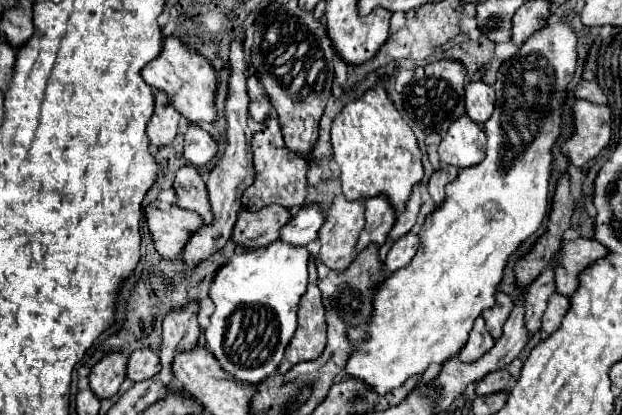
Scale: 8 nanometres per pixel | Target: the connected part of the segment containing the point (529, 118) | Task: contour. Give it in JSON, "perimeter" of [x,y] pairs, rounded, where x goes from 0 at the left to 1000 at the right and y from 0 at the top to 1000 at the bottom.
{"perimeter":[[[902,41],[895,46],[892,55],[883,46],[883,55],[876,55],[870,70],[863,70],[863,80],[857,80],[838,113],[834,123],[818,142],[812,147],[802,171],[799,171],[799,200],[796,200],[796,219],[799,219],[799,253],[796,253],[796,272],[793,282],[777,301],[777,320],[783,330],[783,378],[770,393],[770,398],[760,398],[754,407],[741,407],[735,431],[728,441],[722,441],[719,451],[719,475],[712,484],[712,494],[703,499],[703,508],[696,508],[693,518],[686,518],[677,557],[674,557],[674,576],[677,576],[677,595],[670,605],[670,614],[664,619],[664,629],[641,648],[638,658],[625,663],[609,692],[606,692],[606,706],[603,706],[603,749],[600,749],[600,773],[593,783],[580,783],[580,788],[561,788],[558,802],[561,802],[561,817],[574,827],[574,841],[571,851],[564,855],[564,865],[558,870],[558,884],[555,884],[555,904],[558,908],[574,908],[574,913],[584,913],[590,918],[609,952],[619,952],[622,942],[648,928],[658,908],[670,904],[670,899],[680,899],[693,875],[706,875],[712,880],[725,855],[735,855],[741,831],[748,831],[751,812],[754,812],[754,798],[760,793],[760,778],[764,769],[786,740],[793,740],[796,730],[796,706],[799,706],[799,692],[809,672],[809,658],[812,658],[812,643],[822,624],[822,614],[834,600],[834,590],[850,576],[857,561],[863,561],[879,518],[883,518],[883,446],[886,446],[886,427],[889,427],[889,349],[895,345],[895,335],[902,330],[902,316],[905,316],[905,258],[908,258],[908,243],[912,243],[912,205],[915,195],[921,190],[924,181],[924,166],[928,166],[928,99],[931,99],[931,84],[924,80],[921,60]]]}

